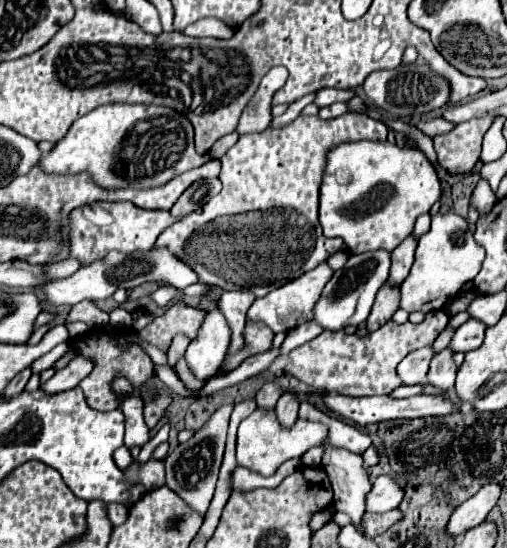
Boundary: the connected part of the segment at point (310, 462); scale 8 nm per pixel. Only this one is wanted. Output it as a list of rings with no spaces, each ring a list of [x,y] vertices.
[[[320,444],[320,446],[314,446],[314,448],[310,448],[310,450],[306,450],[306,452],[302,454],[302,464],[308,466],[308,468],[320,466],[324,452],[326,452],[326,446],[322,446],[322,444]]]

